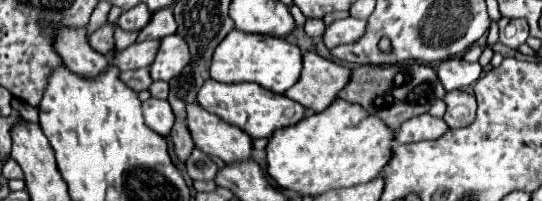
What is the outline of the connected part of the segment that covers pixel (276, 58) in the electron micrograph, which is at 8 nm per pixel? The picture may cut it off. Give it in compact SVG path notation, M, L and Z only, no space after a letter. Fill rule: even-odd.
M230 31L216 47L212 65L210 65L210 75L212 79L220 83L242 83L242 81L254 81L274 93L284 93L288 91L302 73L302 51L288 43L282 37L272 37L272 35L256 35L256 33L242 33L242 31Z

